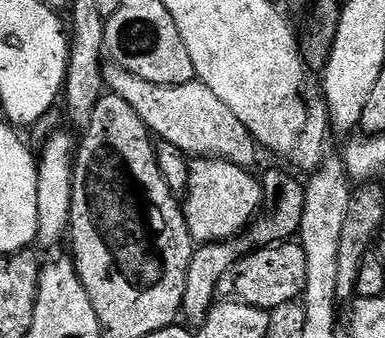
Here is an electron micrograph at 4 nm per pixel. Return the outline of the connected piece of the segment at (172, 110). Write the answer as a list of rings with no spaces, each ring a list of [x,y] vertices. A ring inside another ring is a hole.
[[[107,62],[103,65],[103,82],[106,91],[117,98],[125,98],[137,116],[145,122],[147,128],[165,142],[173,142],[177,150],[187,153],[191,158],[218,158],[228,160],[245,169],[252,167],[257,145],[251,137],[251,131],[205,86],[201,81],[193,79],[181,86],[161,86],[153,82],[145,82],[145,78],[137,78],[137,74],[129,74],[121,66]]]

